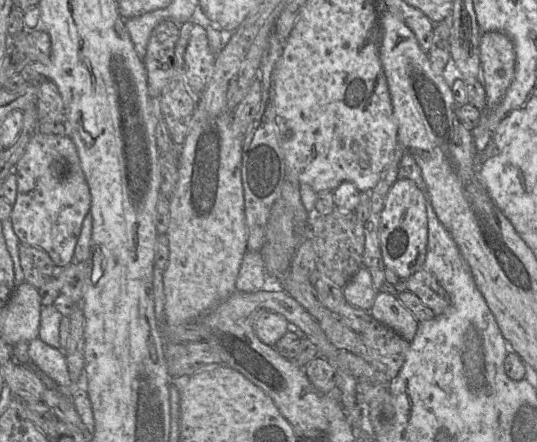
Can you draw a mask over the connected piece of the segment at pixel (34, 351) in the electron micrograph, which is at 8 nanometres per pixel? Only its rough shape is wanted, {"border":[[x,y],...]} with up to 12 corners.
{"border":[[37,337],[29,343],[33,366],[60,388],[72,381],[62,350]]}

